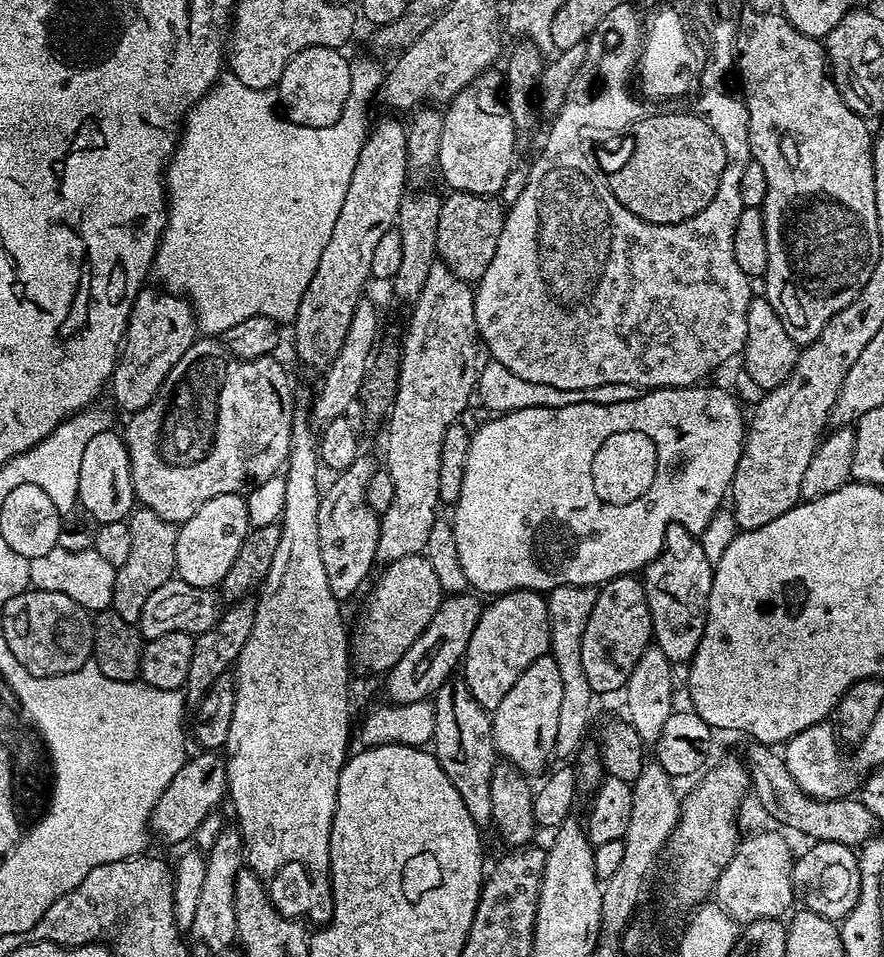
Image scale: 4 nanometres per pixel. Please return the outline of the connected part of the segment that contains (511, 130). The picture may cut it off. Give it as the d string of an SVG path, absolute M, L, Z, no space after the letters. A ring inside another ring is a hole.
M489 70L469 84L443 109L442 146L438 146L438 176L441 176L453 192L469 192L480 196L495 197L502 190L502 182L514 171L516 160L516 135L518 129L502 95L502 76Z

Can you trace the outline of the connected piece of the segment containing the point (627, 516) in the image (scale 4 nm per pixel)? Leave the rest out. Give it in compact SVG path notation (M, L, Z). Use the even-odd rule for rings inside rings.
M693 386L691 388L653 388L637 395L635 398L617 404L571 404L561 408L527 408L526 410L514 410L503 414L493 415L485 420L484 425L472 432L470 442L470 454L466 454L466 474L462 474L462 494L458 494L458 502L454 506L454 514L450 519L454 530L454 542L458 542L458 562L462 562L462 570L466 570L466 578L469 585L477 593L485 594L489 592L489 597L495 598L505 592L539 592L547 594L552 589L563 584L578 584L581 586L599 586L608 580L613 580L619 576L639 573L648 563L650 563L660 551L664 549L664 535L672 524L686 526L686 530L694 533L701 533L706 530L707 523L713 518L725 503L732 487L734 470L738 466L738 458L744 452L744 438L746 435L746 412L740 409L740 404L724 388L704 388L708 386Z

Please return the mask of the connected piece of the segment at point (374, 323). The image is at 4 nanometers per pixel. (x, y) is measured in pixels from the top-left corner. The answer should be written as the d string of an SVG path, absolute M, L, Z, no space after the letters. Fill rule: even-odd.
M368 298L361 299L360 305L354 310L354 318L350 318L350 330L346 330L346 339L342 342L342 350L323 369L324 381L320 384L320 393L312 400L313 421L327 422L345 415L352 403L357 403L358 397L364 391L364 379L368 373L368 365L372 353L376 351L380 332L380 316ZM316 419L316 420L315 420Z

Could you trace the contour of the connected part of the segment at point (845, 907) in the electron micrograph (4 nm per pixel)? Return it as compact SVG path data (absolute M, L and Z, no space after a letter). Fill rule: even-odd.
M812 842L792 865L792 894L805 909L827 920L842 922L854 910L860 897L860 861L849 845L838 842Z

